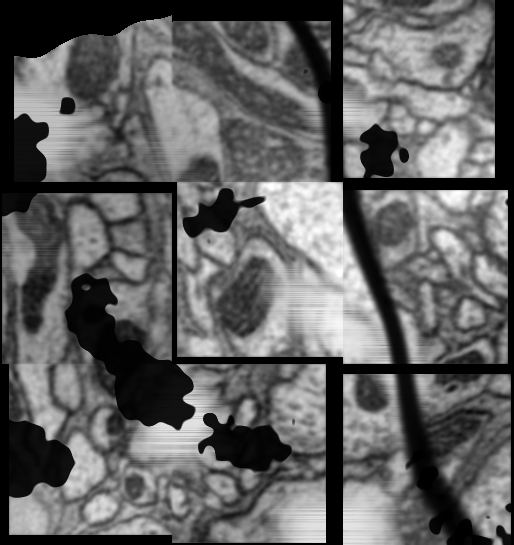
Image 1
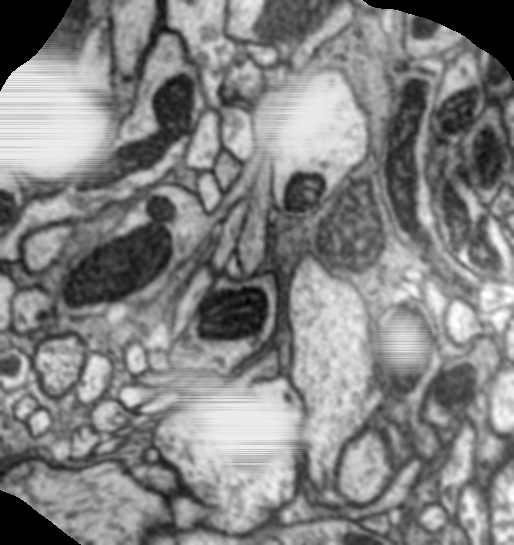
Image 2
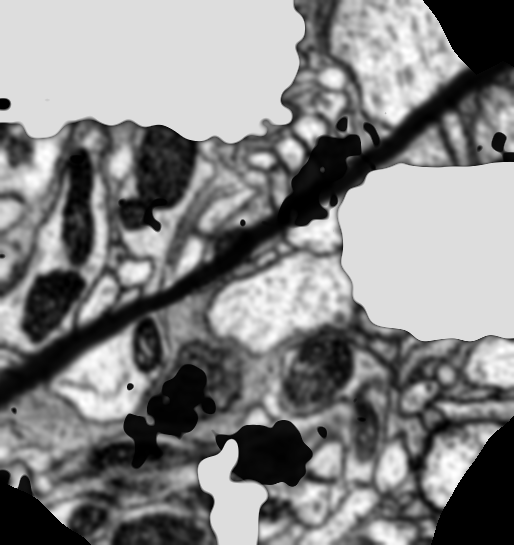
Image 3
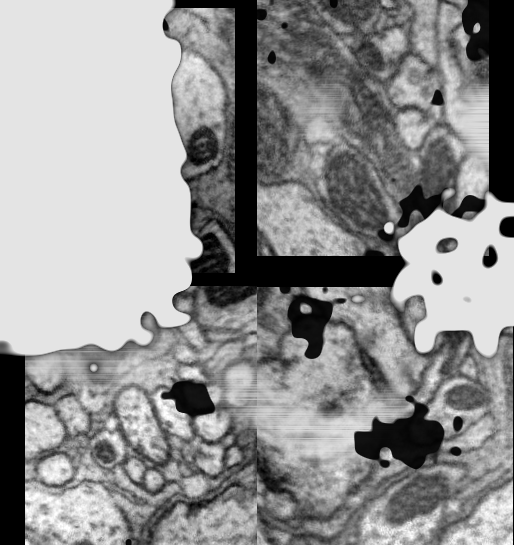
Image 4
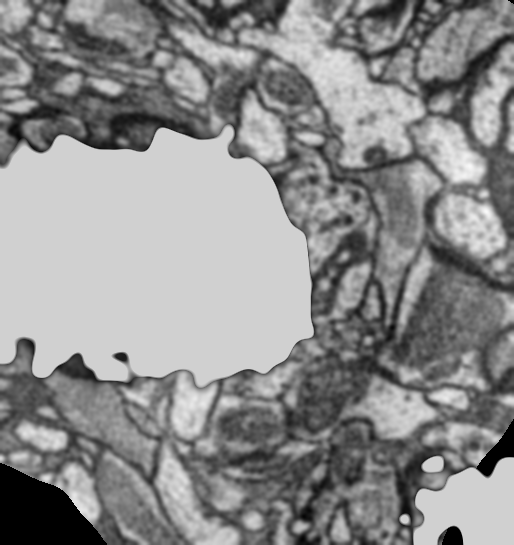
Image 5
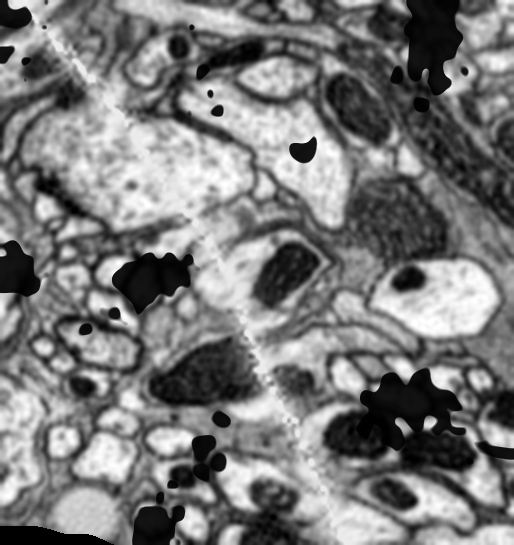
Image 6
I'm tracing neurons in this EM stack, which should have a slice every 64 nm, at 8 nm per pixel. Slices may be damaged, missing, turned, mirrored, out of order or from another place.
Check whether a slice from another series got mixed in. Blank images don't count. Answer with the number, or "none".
5

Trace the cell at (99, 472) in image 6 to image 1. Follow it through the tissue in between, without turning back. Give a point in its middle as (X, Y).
(80, 468)

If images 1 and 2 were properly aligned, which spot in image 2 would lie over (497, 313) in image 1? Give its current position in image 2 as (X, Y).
(445, 540)

